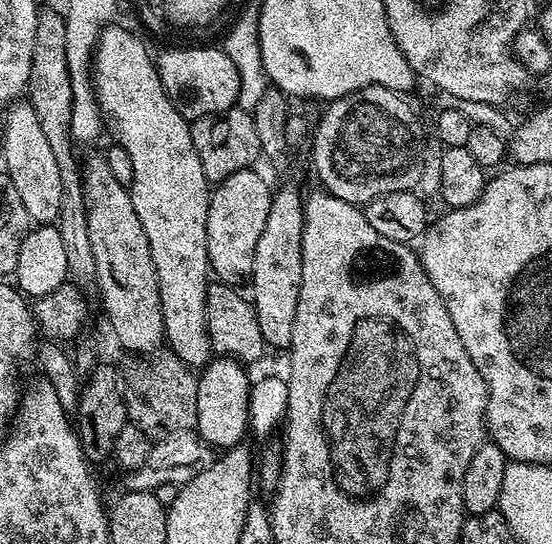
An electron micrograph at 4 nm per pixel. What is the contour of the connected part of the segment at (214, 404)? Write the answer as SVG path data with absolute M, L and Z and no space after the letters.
M214 356L200 370L197 379L197 424L195 430L206 444L224 451L240 444L249 429L249 395L251 381L245 374L246 366L231 357Z

